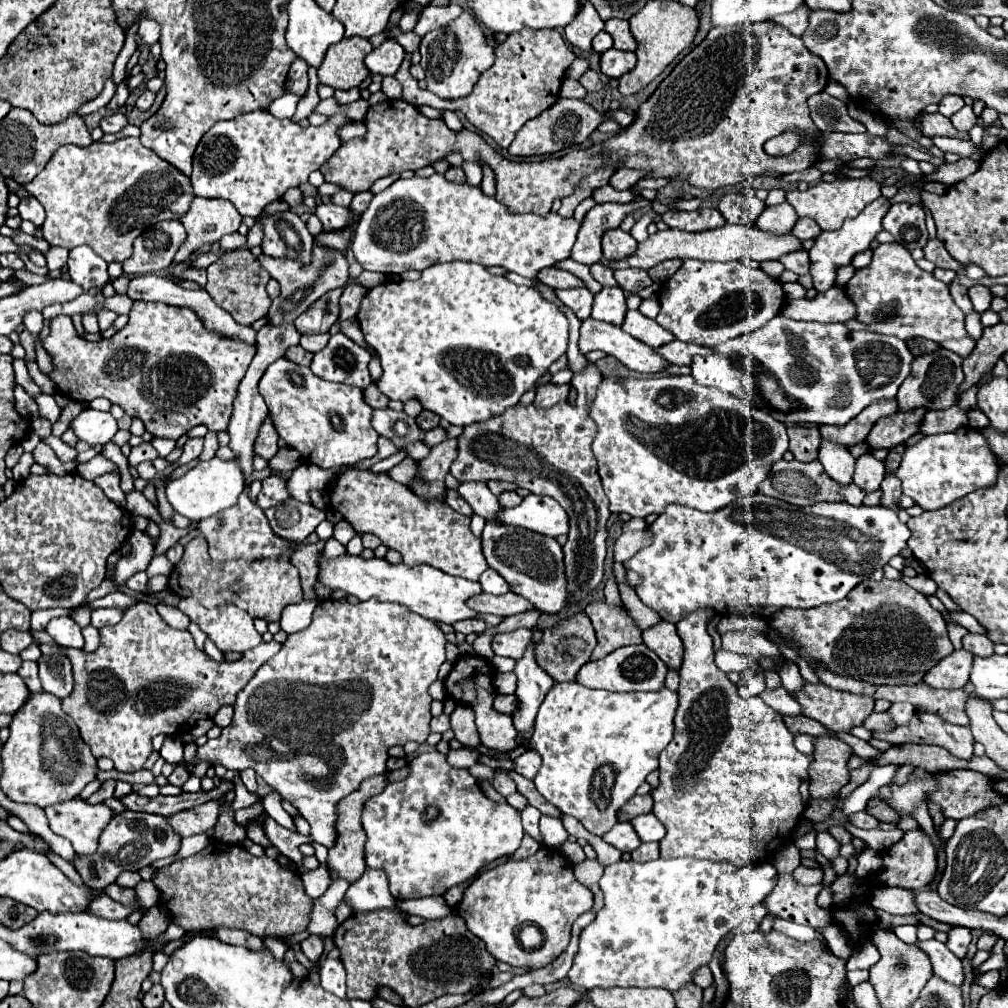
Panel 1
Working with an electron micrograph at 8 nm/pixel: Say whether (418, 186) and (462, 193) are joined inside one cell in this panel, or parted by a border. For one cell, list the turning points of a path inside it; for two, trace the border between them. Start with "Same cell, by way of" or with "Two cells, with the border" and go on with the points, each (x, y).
Same cell, by way of (441, 184)

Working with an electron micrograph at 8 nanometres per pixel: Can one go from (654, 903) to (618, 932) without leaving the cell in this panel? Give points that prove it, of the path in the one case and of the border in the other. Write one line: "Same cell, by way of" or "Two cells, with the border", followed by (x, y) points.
Same cell, by way of (638, 917)

